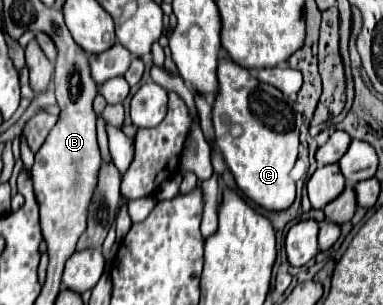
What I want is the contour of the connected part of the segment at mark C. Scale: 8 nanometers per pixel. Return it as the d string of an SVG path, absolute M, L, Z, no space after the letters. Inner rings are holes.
M232 59L218 63L218 95L212 107L212 121L214 121L214 135L216 145L224 155L224 161L230 169L230 173L236 179L238 189L252 199L256 205L260 205L266 211L284 211L294 203L296 197L296 183L290 177L290 171L298 159L298 133L302 125L302 117L298 115L294 101L286 99L284 93L280 93L276 87L256 81L248 69L236 65ZM238 123L242 125L244 133L240 137L230 135L230 125Z

